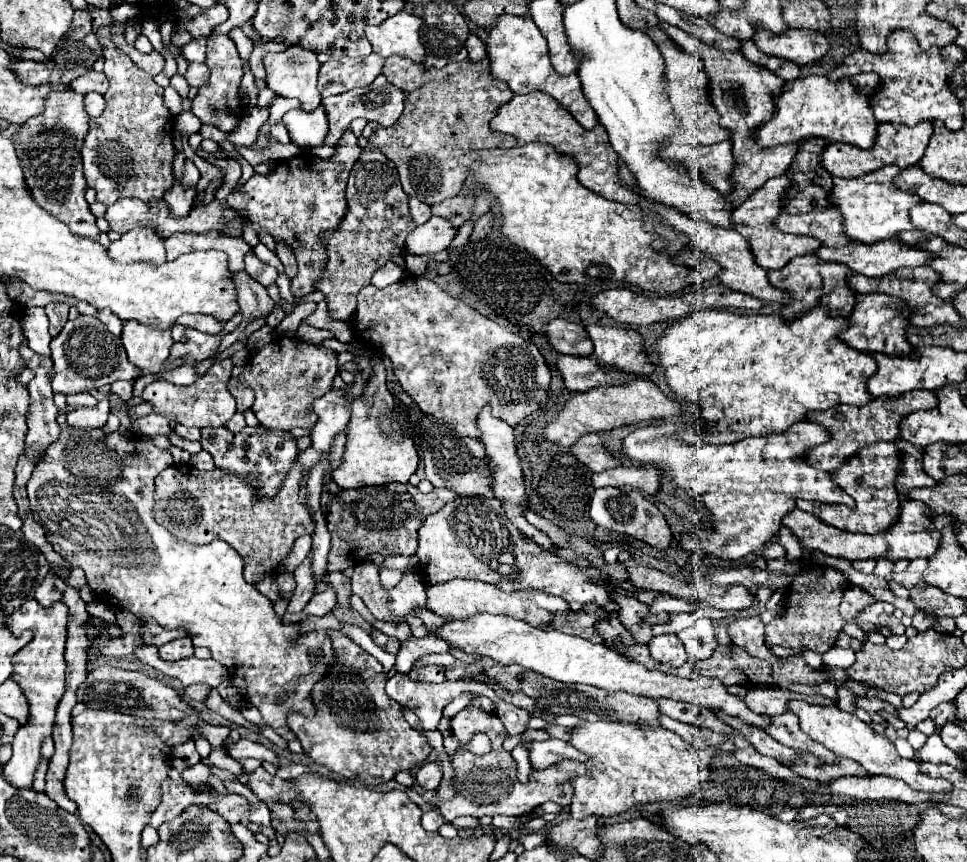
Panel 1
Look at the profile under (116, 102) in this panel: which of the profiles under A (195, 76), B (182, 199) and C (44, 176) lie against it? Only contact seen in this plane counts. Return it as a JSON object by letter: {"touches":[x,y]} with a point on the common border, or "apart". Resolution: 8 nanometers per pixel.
{"A":"apart","B":{"touches":[168,189]},"C":{"touches":[81,156]}}

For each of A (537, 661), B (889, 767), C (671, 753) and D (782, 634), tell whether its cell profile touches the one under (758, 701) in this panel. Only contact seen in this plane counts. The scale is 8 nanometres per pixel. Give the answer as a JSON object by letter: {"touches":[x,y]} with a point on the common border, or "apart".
{"A":{"touches":[754,711]},"B":{"touches":[807,701]},"C":"apart","D":"apart"}

